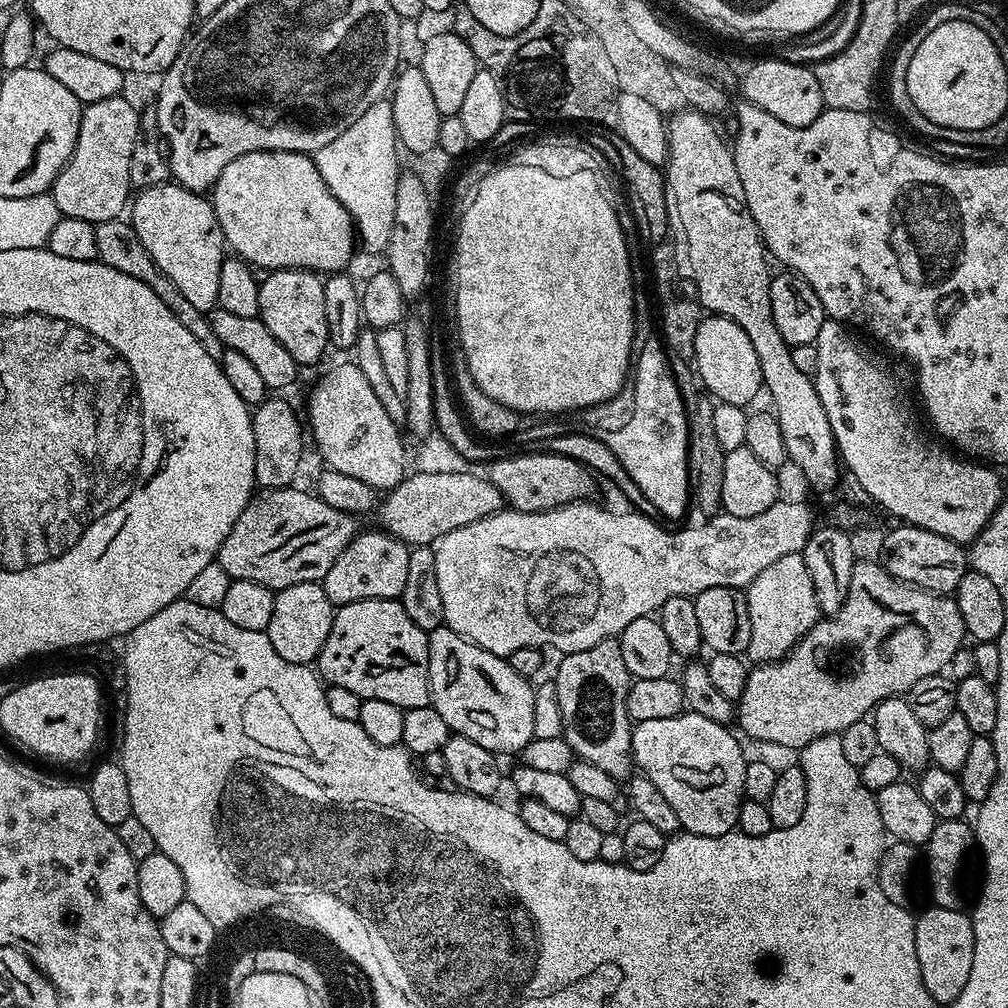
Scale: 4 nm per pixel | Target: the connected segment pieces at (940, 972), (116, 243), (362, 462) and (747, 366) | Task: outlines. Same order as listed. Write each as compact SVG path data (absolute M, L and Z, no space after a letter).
M928 906L924 913L916 916L916 945L918 966L922 970L922 982L926 982L926 990L930 990L932 997L942 1006L951 1006L958 994L962 994L970 978L970 966L974 966L974 926L971 915L960 908Z
M117 218L96 225L94 239L98 241L96 259L100 263L110 266L114 270L122 270L122 274L130 274L130 278L138 278L138 282L146 282L146 286L150 286L150 290L154 290L154 294L158 294L158 298L162 298L162 302L166 302L166 306L170 306L174 318L178 318L178 322L182 322L182 326L186 326L186 330L190 330L190 334L194 334L194 338L198 338L198 342L202 342L206 354L210 354L210 358L215 360L222 359L225 350L224 343L220 341L218 334L214 334L207 315L200 312L198 306L194 306L188 301L180 293L178 286L174 286L174 282L170 282L170 278L166 278L166 274L162 274L162 270L158 270L158 262L154 262L154 258L150 258L150 250L146 250L146 246L142 246L142 238L138 238L134 226L127 219Z
M356 363L338 364L317 382L308 400L306 424L328 468L350 474L350 478L358 478L377 490L391 490L404 479L406 469L401 429L383 409Z
M705 315L698 326L698 334L694 334L694 354L697 375L719 403L748 406L759 392L761 395L758 354L754 354L754 345L750 338L746 338L746 330L742 330L738 322L725 316Z

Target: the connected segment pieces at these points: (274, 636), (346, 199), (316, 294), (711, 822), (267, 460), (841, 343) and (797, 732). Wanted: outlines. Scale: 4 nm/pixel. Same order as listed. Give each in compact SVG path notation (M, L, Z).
M298 582L279 589L274 595L274 614L270 614L267 634L274 650L286 662L311 665L317 659L330 634L334 605L326 594L323 583Z
M388 98L374 102L358 122L342 130L330 146L322 146L322 150L314 154L322 182L326 182L330 194L334 194L352 215L359 243L361 240L372 252L383 253L390 242L390 232L394 230L396 187L402 175L399 155L392 102Z
M277 268L267 273L268 277L260 280L258 290L258 306L260 307L260 320L286 346L290 358L296 360L297 365L316 364L324 356L324 351L329 351L330 343L328 338L328 326L326 322L325 295L323 293L324 280L315 272L306 268Z
M687 710L681 712L679 716L675 716L674 718L650 718L649 720L641 720L633 727L632 758L635 767L639 769L643 776L650 778L650 782L654 782L654 786L658 786L662 798L666 798L666 802L670 802L674 814L678 814L678 822L683 831L693 832L699 836L727 836L736 828L738 810L742 801L745 799L744 765L746 763L746 755L744 756L739 742L728 731L729 729L725 725L719 724L718 722L710 722L710 718L702 718L702 714L694 714Z
M269 395L260 404L255 405L254 411L252 412L252 429L254 430L254 474L256 475L256 483L260 488L290 488L297 483L296 475L300 472L300 463L304 460L304 436L306 440L306 428L302 423L302 416L292 409L292 404L288 400L279 400L279 395Z
M826 318L822 322L822 330L818 330L815 343L818 370L814 383L818 398L822 398L826 418L830 418L843 467L847 471L849 468L853 478L860 483L861 490L874 503L881 504L890 515L897 516L897 521L913 524L922 530L934 530L934 534L942 534L961 546L971 545L987 526L988 519L994 515L1005 495L1000 476L996 473L999 471L987 463L957 454L939 439L928 440L929 433L920 429L911 406L904 401L904 388L896 381L895 374L886 365L879 364L851 334L839 320Z
M857 559L853 566L853 574L850 575L849 594L846 595L846 600L842 602L840 612L817 620L813 628L782 659L757 663L749 671L748 681L738 701L738 724L740 720L741 730L752 740L761 740L764 744L777 744L780 748L802 749L810 742L814 742L819 736L839 734L846 730L846 726L854 726L854 722L865 719L872 709L887 696L907 694L914 686L914 682L918 682L927 676L943 673L947 669L944 667L953 663L954 650L962 647L965 643L963 640L966 640L966 633L962 614L951 595L927 592L925 588L915 588L912 584L907 584L906 581L890 575L884 569L883 563L876 561L875 564L872 560Z

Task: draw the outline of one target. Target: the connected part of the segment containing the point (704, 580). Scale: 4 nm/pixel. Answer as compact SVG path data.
M781 498L776 501L774 506L770 506L770 510L762 510L762 514L754 514L754 518L738 518L737 516L730 516L727 514L717 514L707 522L700 522L704 524L696 524L693 528L680 528L677 532L671 532L663 523L651 520L642 515L641 512L633 512L631 510L624 510L624 513L611 512L608 508L599 508L593 502L573 502L570 504L563 504L560 508L554 510L546 510L545 512L517 512L515 510L501 510L482 518L478 522L470 522L470 526L458 526L454 530L450 530L450 534L446 534L441 540L437 540L434 545L434 571L438 574L438 591L442 593L442 610L444 611L444 624L452 628L460 636L466 640L471 640L472 643L477 644L479 648L485 648L487 652L492 652L496 656L507 658L514 650L522 650L523 648L539 648L541 650L547 649L547 644L553 644L554 647L560 651L560 654L567 654L570 652L577 652L578 650L590 650L590 646L594 646L598 642L607 640L609 638L619 637L622 630L626 630L626 626L630 626L630 622L634 622L634 618L642 618L643 616L652 616L659 608L662 607L670 598L675 596L691 596L695 598L702 590L710 590L711 588L734 588L737 590L747 589L749 584L754 582L754 578L758 578L758 574L762 574L762 570L766 570L766 566L774 566L774 562L778 562L778 558L786 558L787 556L795 556L800 554L807 544L814 529L814 522L812 522L812 512L800 500L787 500Z

